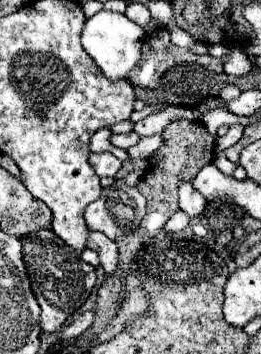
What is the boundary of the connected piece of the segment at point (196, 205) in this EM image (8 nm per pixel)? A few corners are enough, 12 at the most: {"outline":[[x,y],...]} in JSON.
{"outline":[[191,181],[179,185],[179,207],[191,217],[205,209]]}

